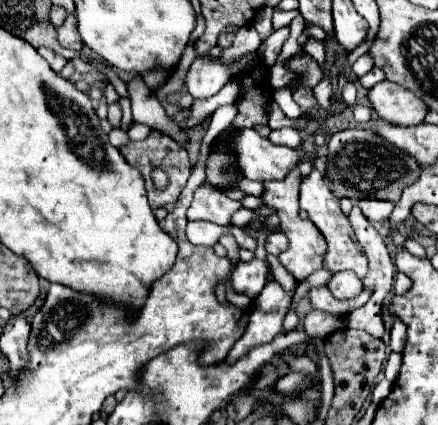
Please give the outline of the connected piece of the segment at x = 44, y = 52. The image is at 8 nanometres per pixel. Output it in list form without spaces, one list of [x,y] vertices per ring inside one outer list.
[[[39,48],[39,54],[47,60],[47,64],[55,70],[55,72],[61,72],[61,68],[65,66],[65,58],[63,56],[57,56],[53,50],[49,50],[49,48]]]

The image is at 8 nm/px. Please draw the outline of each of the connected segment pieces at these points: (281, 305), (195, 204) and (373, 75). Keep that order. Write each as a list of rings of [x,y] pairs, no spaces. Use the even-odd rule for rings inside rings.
[[[277,282],[265,284],[261,294],[253,302],[249,324],[243,336],[235,342],[233,350],[225,359],[227,363],[233,364],[239,360],[239,356],[245,356],[251,348],[273,340],[281,332],[281,324],[289,310],[291,296],[293,292],[285,292]]]
[[[199,186],[187,210],[187,220],[209,220],[215,224],[229,224],[229,218],[237,208],[241,208],[241,202],[231,200],[209,186]]]
[[[373,68],[371,72],[367,72],[367,76],[359,78],[359,82],[361,82],[365,88],[371,88],[371,86],[375,86],[377,82],[381,82],[383,78],[385,78],[385,74],[383,74],[379,68]]]

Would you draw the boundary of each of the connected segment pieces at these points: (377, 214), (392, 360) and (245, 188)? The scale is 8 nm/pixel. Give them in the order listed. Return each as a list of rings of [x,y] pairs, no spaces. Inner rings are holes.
[[[361,200],[361,202],[357,202],[357,206],[361,208],[361,212],[365,214],[365,218],[369,222],[383,222],[389,218],[395,204],[381,202],[381,200]]]
[[[391,352],[389,360],[387,360],[387,366],[385,366],[385,378],[389,382],[395,382],[397,376],[399,376],[399,368],[401,368],[401,354]]]
[[[243,178],[237,186],[239,186],[241,192],[245,192],[245,194],[253,194],[253,196],[259,196],[261,190],[263,190],[263,184],[261,184],[261,182],[251,182],[251,180],[245,180],[245,178]]]

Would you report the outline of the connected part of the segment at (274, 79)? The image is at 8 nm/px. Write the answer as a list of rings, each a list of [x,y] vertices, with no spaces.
[[[275,64],[269,70],[269,86],[273,90],[277,90],[277,88],[283,88],[287,84],[289,84],[289,72],[285,72],[285,66],[283,64]]]

